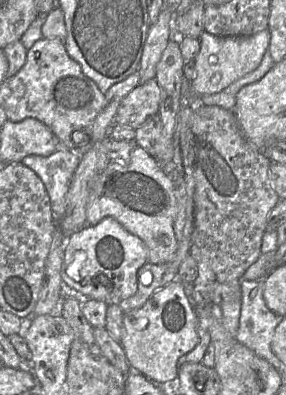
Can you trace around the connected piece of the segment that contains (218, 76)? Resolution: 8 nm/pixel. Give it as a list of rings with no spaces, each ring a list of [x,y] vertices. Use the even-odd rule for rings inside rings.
[[[268,29],[252,36],[222,37],[203,32],[199,38],[200,50],[195,58],[196,76],[190,81],[192,91],[198,95],[219,93],[230,84],[255,70],[270,42]]]

